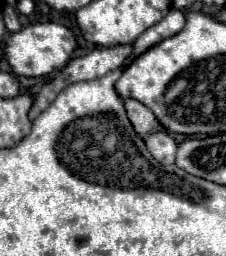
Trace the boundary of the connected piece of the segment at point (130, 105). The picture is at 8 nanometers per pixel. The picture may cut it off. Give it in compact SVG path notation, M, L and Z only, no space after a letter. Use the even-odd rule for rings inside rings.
M130 98L130 100L124 100L124 104L126 104L126 112L128 112L128 118L130 118L134 130L142 138L146 138L154 130L154 126L156 126L156 116L138 100Z

